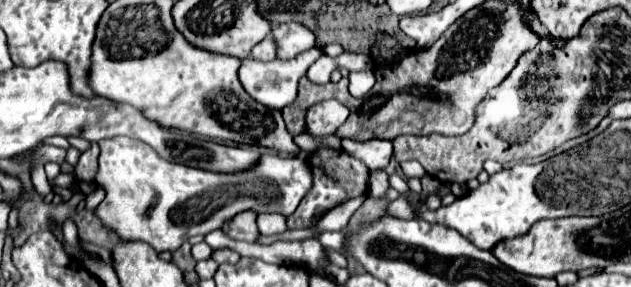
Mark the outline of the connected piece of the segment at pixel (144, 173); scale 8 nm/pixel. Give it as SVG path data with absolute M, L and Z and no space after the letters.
M130 137L102 139L98 145L100 145L100 165L94 183L98 187L104 187L106 197L94 209L94 215L102 221L102 225L108 231L116 233L122 241L142 241L154 247L156 251L176 251L186 239L220 229L224 219L234 217L244 209L256 209L256 213L282 213L288 217L296 211L298 203L312 187L312 171L308 163L300 161L298 157L280 157L276 153L266 153L262 155L260 165L256 165L256 169L252 169L250 173L220 175L170 163L158 157L158 153L150 145Z

